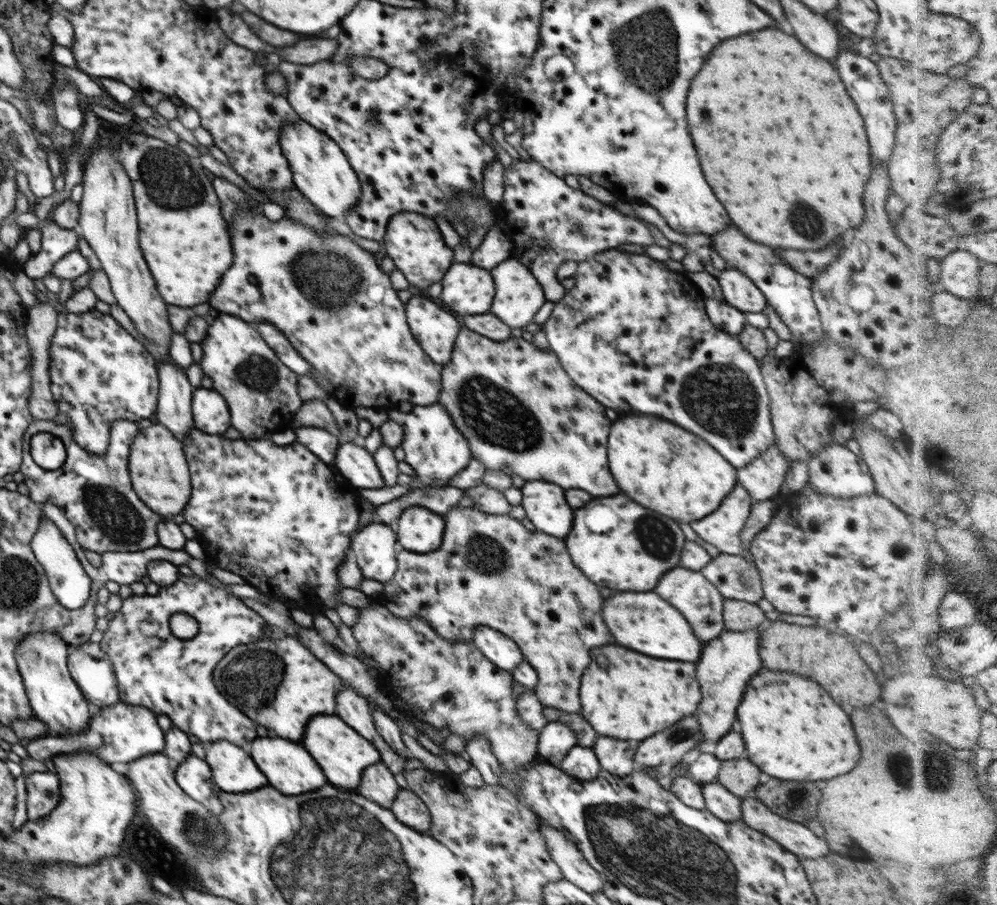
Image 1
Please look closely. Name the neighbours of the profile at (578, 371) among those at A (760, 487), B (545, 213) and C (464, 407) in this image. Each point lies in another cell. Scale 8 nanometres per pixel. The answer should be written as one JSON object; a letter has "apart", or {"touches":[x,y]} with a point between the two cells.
{"A":{"touches":[756,456]},"B":{"touches":[597,253]},"C":{"touches":[575,382]}}

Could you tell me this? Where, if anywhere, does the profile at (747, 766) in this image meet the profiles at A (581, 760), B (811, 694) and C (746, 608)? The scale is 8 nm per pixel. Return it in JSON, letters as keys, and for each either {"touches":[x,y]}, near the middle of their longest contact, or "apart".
{"A":"apart","B":{"touches":[754,764]},"C":"apart"}

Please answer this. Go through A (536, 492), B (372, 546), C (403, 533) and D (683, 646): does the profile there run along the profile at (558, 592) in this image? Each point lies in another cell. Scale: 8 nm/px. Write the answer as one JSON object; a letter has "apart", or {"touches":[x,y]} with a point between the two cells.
{"A":{"touches":[549,534]},"B":{"touches":[396,568]},"C":{"touches":[431,550]},"D":{"touches":[605,623]}}

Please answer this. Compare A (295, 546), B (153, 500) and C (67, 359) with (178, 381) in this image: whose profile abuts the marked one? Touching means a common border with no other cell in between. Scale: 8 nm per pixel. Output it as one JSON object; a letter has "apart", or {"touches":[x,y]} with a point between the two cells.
{"A":{"touches":[187,434]},"B":{"touches":[170,432]},"C":{"touches":[158,387]}}

